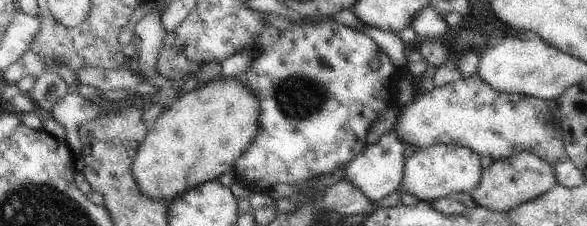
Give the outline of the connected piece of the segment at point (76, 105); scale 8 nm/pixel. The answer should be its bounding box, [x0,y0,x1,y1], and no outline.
[51,91,102,155]

